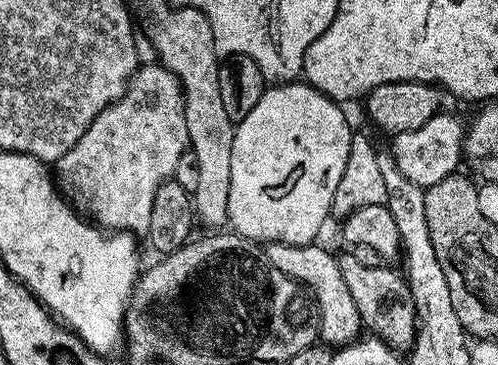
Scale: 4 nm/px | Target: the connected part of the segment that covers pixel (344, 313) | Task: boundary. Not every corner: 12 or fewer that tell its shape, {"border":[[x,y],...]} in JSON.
{"border":[[321,243],[268,244],[264,259],[298,281],[327,346],[363,331],[338,256]]}

